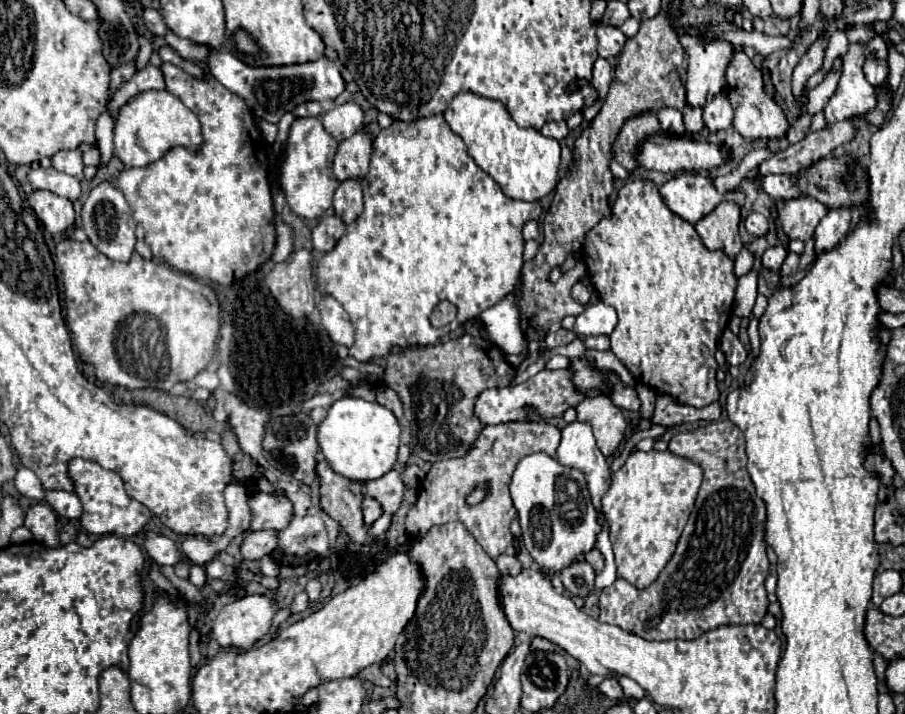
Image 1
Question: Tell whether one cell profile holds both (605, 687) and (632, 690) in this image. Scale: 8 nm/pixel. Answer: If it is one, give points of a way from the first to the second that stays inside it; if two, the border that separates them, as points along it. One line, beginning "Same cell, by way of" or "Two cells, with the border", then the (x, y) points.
Two cells, with the border (616, 677), (619, 680), (620, 686), (622, 687), (625, 700)

